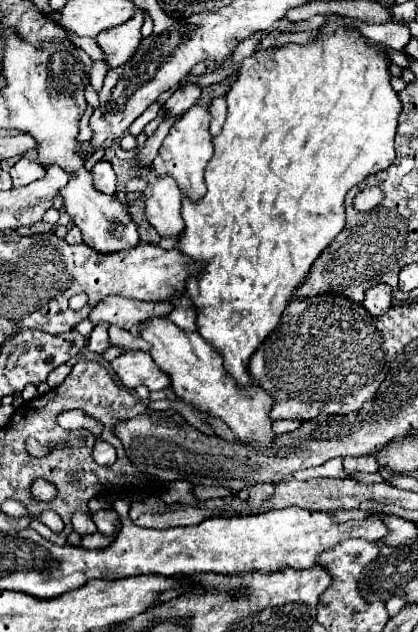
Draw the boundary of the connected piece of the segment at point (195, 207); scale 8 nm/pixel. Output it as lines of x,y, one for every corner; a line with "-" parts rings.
326,22
322,36
310,44
286,44
282,48
270,48
270,50
258,50
252,56
242,60
238,80
232,84
230,92
224,96
228,102
228,116
222,126
222,132
212,138
214,144
214,156
210,164
204,170
204,180
206,180
206,194
198,202
190,200
188,196
182,196
182,218
184,218
184,230
178,234
176,248
192,258
194,262
202,264
196,274
192,274
186,280
186,294
194,300
194,306
198,308
198,332
200,336
212,344
218,354
224,358
224,368
226,372
246,388
252,384
252,376
248,372
248,362
250,356
258,350
258,346
264,342
264,338
278,326
282,312
286,310
290,298
294,292
304,284
312,264
322,256
322,252
334,242
334,238
342,232
346,224
346,214
344,214
344,198
348,190
356,184
360,184
366,176
386,170
394,158
394,136
398,128
398,116
402,112
402,102
398,94
390,86
390,72
388,72
388,58
372,44
366,42
364,36
354,26
342,26
338,22

